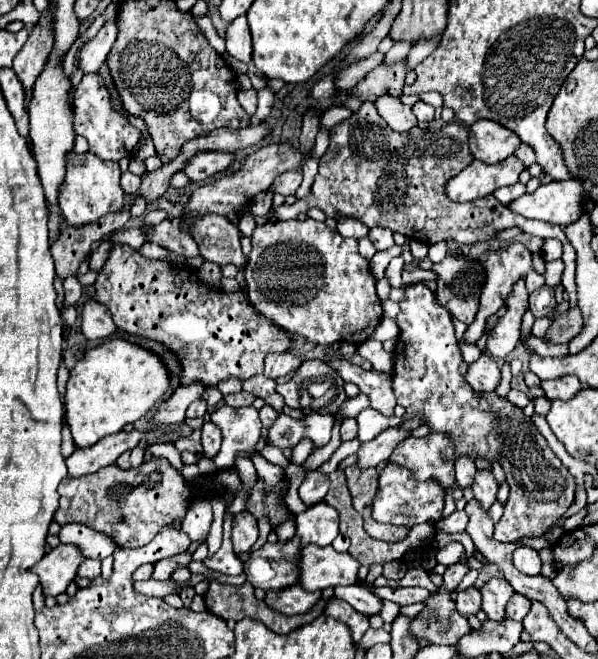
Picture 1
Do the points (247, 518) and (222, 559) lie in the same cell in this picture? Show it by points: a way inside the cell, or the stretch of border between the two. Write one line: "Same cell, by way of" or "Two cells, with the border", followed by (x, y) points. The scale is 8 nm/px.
Two cells, with the border (234, 517), (232, 527), (232, 545), (234, 553), (238, 555)

